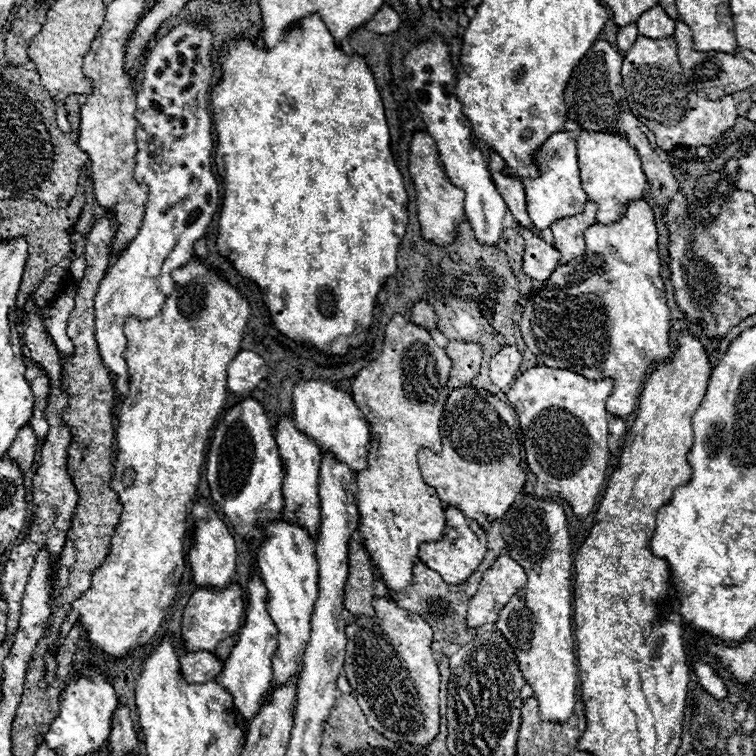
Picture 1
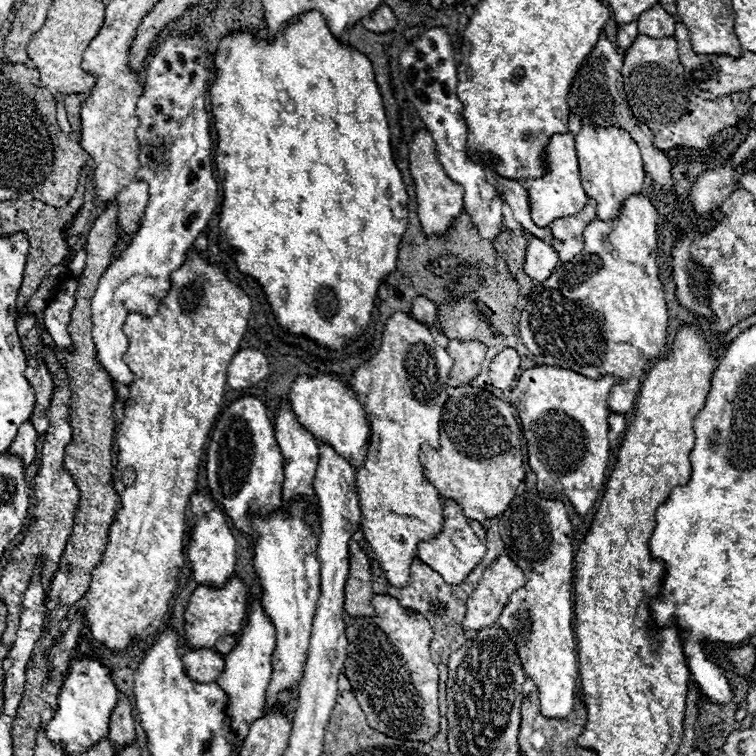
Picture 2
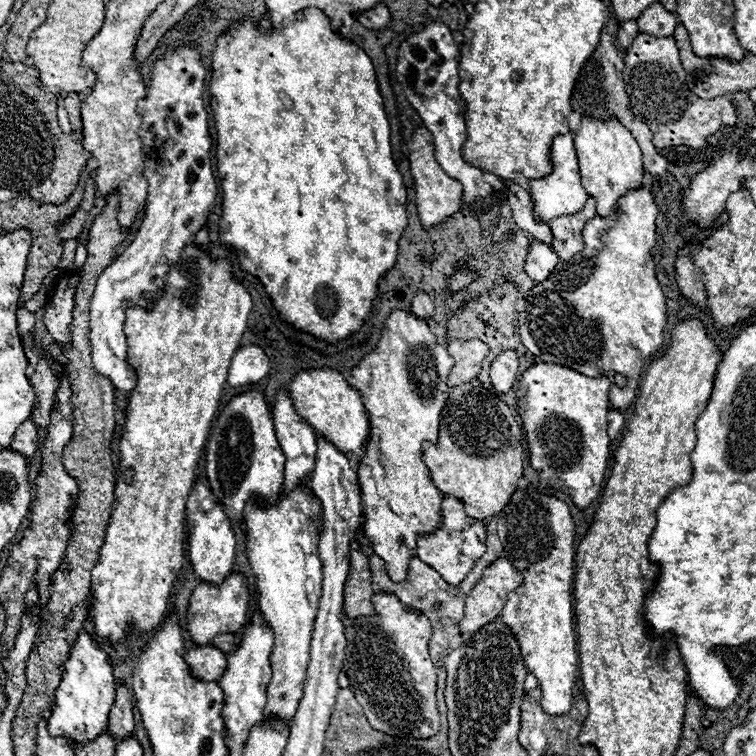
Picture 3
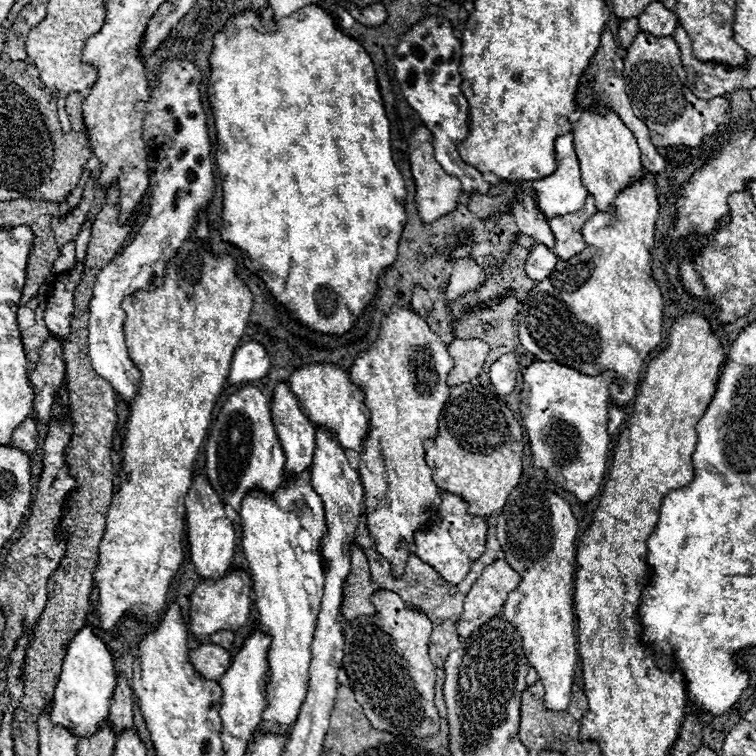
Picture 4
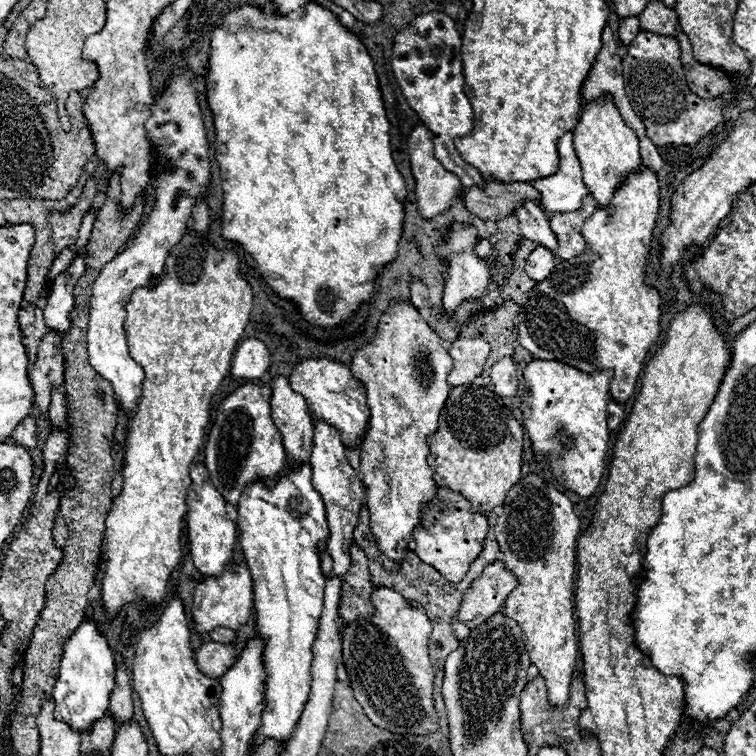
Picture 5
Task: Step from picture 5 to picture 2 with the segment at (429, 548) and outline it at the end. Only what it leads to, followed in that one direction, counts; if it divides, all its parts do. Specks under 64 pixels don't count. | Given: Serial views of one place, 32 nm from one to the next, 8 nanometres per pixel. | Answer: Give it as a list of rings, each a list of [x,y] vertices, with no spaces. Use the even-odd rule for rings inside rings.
[[[444,500],[442,514],[444,514],[444,526],[440,534],[432,540],[420,540],[416,556],[432,570],[436,570],[448,584],[460,584],[486,554],[486,530],[478,520],[466,518],[462,506],[454,500]]]

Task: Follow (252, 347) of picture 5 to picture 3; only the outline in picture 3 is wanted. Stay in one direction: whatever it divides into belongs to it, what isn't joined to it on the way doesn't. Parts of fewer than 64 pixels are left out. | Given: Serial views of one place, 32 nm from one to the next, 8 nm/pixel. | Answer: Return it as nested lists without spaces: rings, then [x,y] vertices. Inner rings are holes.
[[[248,344],[238,348],[236,356],[232,358],[232,368],[228,372],[230,386],[250,386],[270,372],[270,360],[264,350],[256,344]]]

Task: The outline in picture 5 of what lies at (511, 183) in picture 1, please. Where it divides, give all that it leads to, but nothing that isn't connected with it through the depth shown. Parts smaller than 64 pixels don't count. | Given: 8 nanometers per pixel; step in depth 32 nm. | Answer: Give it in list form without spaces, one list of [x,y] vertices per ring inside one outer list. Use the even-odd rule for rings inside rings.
[[[536,202],[524,204],[520,210],[516,210],[516,220],[520,224],[520,232],[524,238],[548,248],[550,252],[556,252],[558,240],[548,224],[548,216],[542,212],[542,208]]]

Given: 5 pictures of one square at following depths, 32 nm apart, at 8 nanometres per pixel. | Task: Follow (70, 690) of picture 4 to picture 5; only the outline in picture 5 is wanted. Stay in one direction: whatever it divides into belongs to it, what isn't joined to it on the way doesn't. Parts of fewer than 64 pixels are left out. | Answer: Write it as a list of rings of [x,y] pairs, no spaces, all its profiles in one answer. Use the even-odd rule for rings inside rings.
[[[84,618],[76,632],[64,644],[64,654],[60,660],[60,674],[54,684],[52,696],[56,702],[54,718],[64,720],[76,732],[84,732],[96,716],[104,716],[108,710],[108,698],[114,688],[114,652],[108,646],[108,638],[100,632],[94,618]]]

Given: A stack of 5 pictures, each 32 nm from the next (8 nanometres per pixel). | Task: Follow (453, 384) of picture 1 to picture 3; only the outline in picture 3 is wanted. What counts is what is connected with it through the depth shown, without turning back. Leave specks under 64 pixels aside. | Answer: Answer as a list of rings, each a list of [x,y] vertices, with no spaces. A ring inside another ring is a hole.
[[[450,340],[448,342],[448,354],[454,358],[454,368],[448,376],[448,386],[454,388],[456,384],[470,382],[478,376],[482,362],[488,354],[488,346],[482,340]]]

